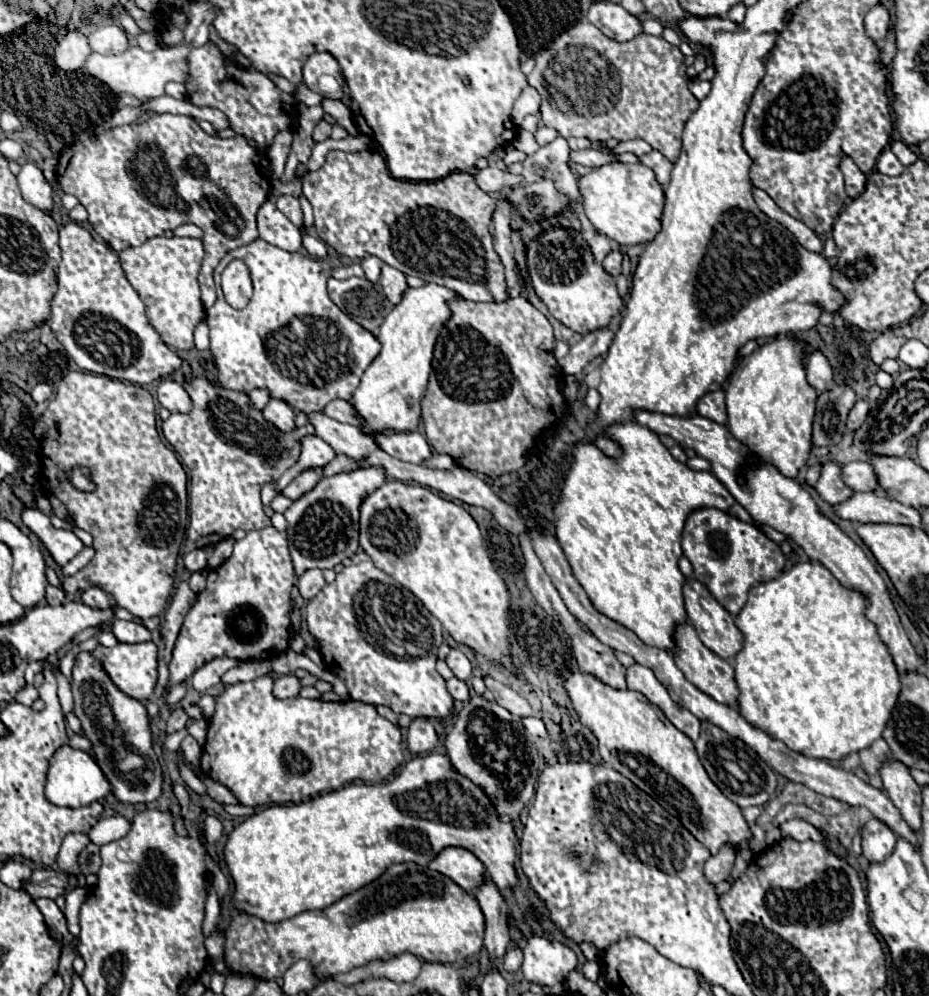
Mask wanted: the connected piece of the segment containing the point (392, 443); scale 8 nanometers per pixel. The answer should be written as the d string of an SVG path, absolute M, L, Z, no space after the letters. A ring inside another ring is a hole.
M375 432L369 436L381 450L403 462L421 464L431 456L431 446L419 432Z

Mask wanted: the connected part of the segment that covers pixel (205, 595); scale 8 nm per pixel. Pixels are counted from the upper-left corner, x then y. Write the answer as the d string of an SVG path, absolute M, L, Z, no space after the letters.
M273 526L251 530L239 542L235 542L233 554L215 570L215 576L207 576L207 588L197 596L197 602L187 612L185 622L181 626L173 658L169 664L169 680L171 684L183 682L189 678L201 664L217 658L217 656L233 656L235 660L253 660L267 654L267 658L275 658L277 654L289 648L291 638L291 588L295 582L295 570L291 564L287 536Z

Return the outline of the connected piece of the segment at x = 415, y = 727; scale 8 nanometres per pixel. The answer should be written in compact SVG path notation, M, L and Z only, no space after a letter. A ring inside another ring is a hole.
M417 716L411 720L407 728L407 746L411 754L421 754L421 752L431 752L437 744L437 732L431 724L429 718Z

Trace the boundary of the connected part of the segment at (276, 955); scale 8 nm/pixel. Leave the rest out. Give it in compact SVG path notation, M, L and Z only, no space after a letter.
M409 862L409 864L393 864L375 882L363 886L361 890L349 896L343 896L341 900L323 910L307 910L283 922L271 924L257 916L239 912L225 930L227 936L225 960L233 972L251 974L261 980L281 978L287 972L287 968L299 958L311 960L313 966L317 968L317 976L321 978L327 974L333 976L339 972L349 972L351 968L367 964L369 960L387 960L401 952L411 952L427 962L453 964L463 962L465 958L473 956L483 948L483 932L485 932L483 912L473 896L457 888L457 884L453 884L453 880L449 880L447 876L441 876L431 868L423 868L419 864Z

